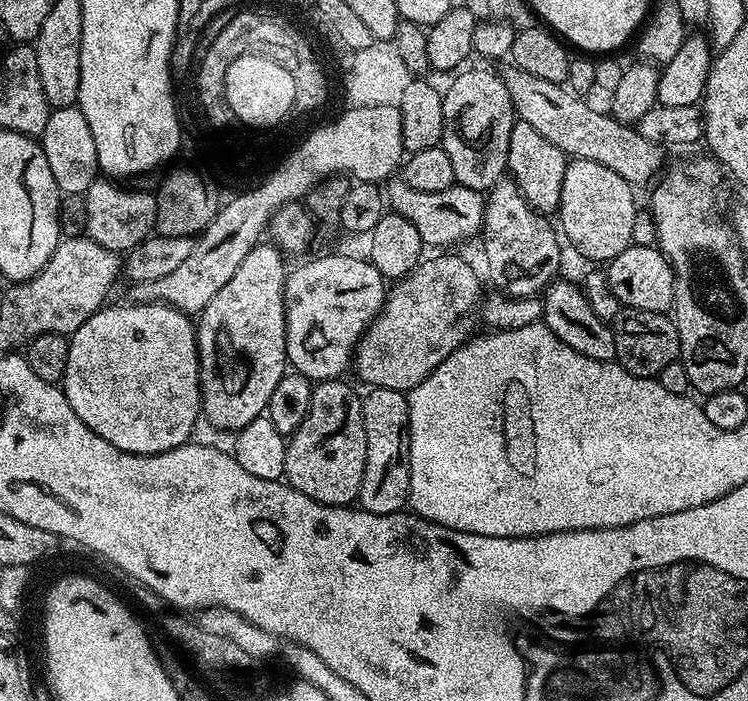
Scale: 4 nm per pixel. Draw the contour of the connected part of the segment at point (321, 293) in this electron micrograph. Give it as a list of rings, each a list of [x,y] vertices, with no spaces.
[[[316,256],[313,260],[308,260],[305,264],[300,264],[296,269],[287,273],[284,282],[284,317],[286,318],[286,354],[288,355],[288,364],[291,371],[300,372],[307,380],[319,382],[322,380],[338,380],[345,374],[344,371],[349,371],[350,365],[354,360],[356,344],[363,338],[364,331],[376,319],[376,315],[382,310],[384,298],[386,295],[386,281],[384,275],[373,266],[371,260],[356,256]]]

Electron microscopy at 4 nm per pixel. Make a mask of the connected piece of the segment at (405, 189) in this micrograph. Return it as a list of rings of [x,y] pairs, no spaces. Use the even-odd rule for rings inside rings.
[[[392,178],[386,184],[386,202],[389,209],[413,222],[418,234],[427,247],[450,246],[464,242],[481,233],[484,225],[485,193],[469,188],[453,186],[438,194],[426,190],[414,190],[402,178]],[[388,187],[388,188],[387,188]]]

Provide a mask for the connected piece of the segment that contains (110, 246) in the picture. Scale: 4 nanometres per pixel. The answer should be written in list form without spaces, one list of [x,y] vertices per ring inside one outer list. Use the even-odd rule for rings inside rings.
[[[97,178],[83,192],[86,202],[86,235],[98,246],[117,254],[127,254],[141,244],[145,238],[153,235],[156,227],[156,196],[148,192],[131,192],[128,188],[119,188],[112,178]]]

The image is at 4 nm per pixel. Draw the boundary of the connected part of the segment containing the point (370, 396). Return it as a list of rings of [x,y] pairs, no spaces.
[[[369,387],[367,391],[360,402],[366,426],[366,470],[362,470],[358,504],[370,514],[402,512],[410,494],[408,398],[398,390]]]

